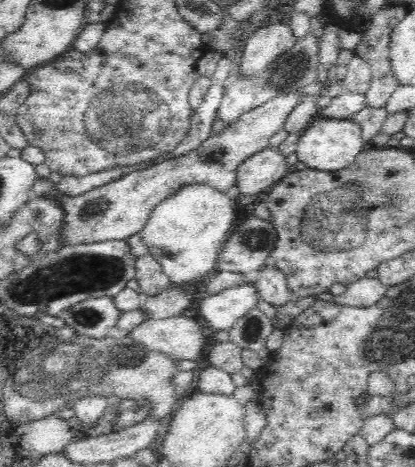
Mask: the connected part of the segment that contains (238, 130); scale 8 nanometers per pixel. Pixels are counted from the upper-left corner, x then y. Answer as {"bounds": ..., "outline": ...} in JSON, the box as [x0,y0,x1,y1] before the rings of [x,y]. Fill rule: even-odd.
{"bounds":[28,90,306,247],"outline":[[[303,90],[277,95],[275,98],[265,102],[265,104],[261,104],[261,106],[249,112],[245,112],[245,114],[241,114],[235,124],[229,124],[219,135],[213,134],[208,140],[205,140],[197,150],[193,150],[185,154],[185,156],[165,160],[150,168],[131,172],[110,184],[105,184],[100,188],[95,188],[79,196],[65,196],[65,194],[58,190],[58,186],[50,182],[50,180],[38,178],[28,196],[29,201],[37,199],[37,196],[47,196],[61,205],[61,209],[65,211],[65,216],[63,216],[62,241],[60,242],[61,247],[69,245],[77,246],[77,244],[93,244],[107,240],[127,240],[130,236],[141,232],[141,228],[148,224],[153,210],[158,205],[161,205],[163,200],[170,198],[169,196],[173,196],[173,194],[179,192],[179,190],[185,186],[195,185],[196,183],[205,184],[217,189],[217,191],[221,193],[227,193],[235,189],[237,185],[236,171],[240,168],[240,165],[243,165],[245,160],[251,156],[257,155],[269,147],[271,137],[275,136],[279,130],[284,129],[285,120],[287,120],[289,113],[293,112],[293,108],[295,108],[297,104],[303,102],[301,93],[302,96],[306,96]]]}

